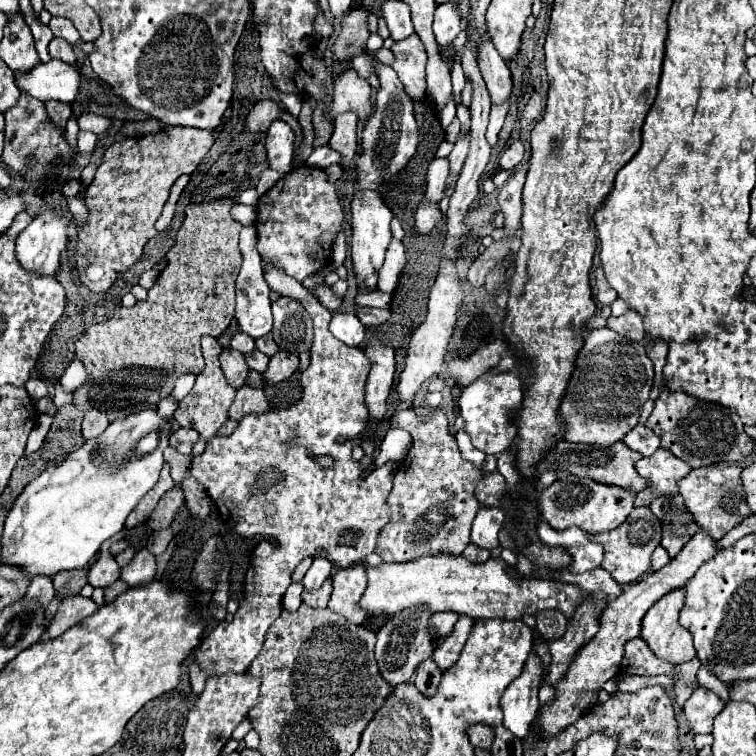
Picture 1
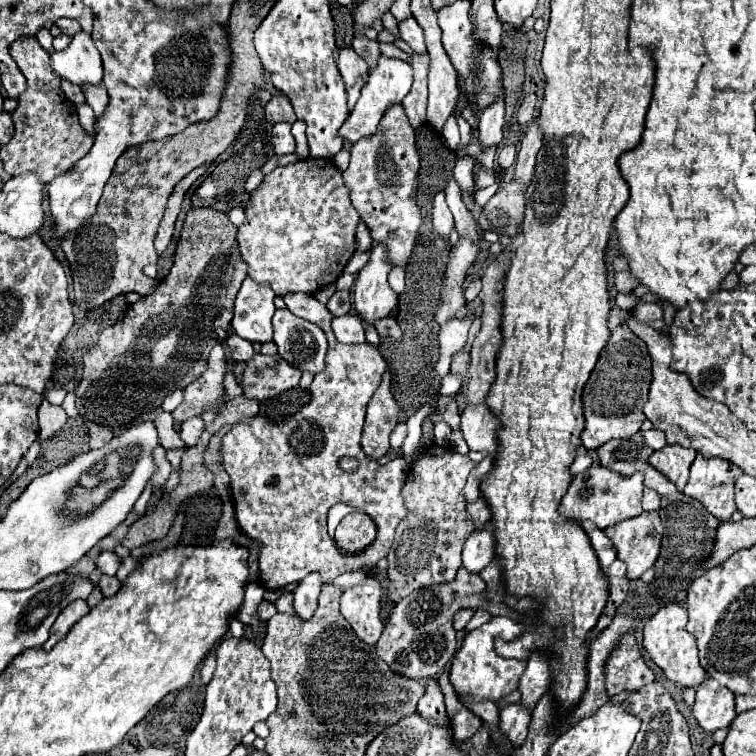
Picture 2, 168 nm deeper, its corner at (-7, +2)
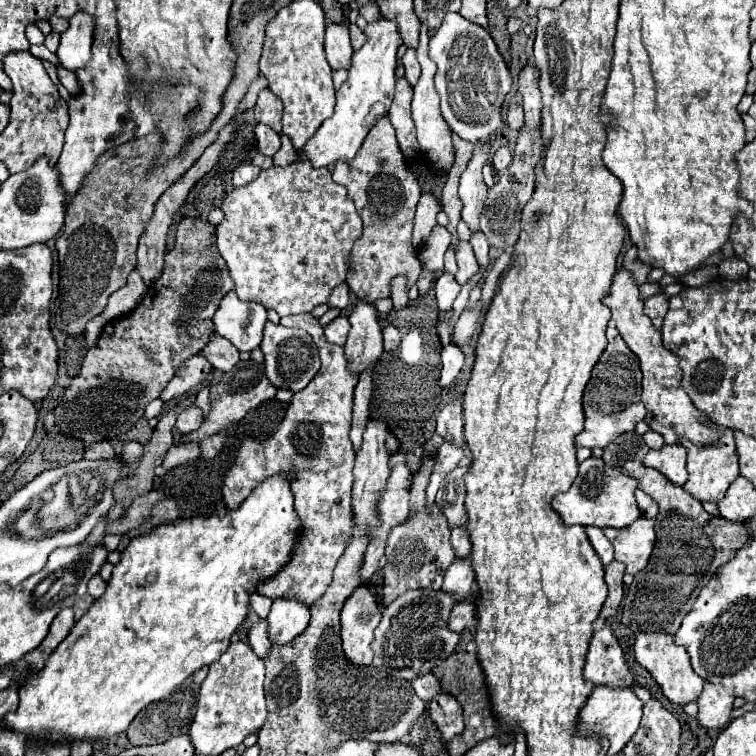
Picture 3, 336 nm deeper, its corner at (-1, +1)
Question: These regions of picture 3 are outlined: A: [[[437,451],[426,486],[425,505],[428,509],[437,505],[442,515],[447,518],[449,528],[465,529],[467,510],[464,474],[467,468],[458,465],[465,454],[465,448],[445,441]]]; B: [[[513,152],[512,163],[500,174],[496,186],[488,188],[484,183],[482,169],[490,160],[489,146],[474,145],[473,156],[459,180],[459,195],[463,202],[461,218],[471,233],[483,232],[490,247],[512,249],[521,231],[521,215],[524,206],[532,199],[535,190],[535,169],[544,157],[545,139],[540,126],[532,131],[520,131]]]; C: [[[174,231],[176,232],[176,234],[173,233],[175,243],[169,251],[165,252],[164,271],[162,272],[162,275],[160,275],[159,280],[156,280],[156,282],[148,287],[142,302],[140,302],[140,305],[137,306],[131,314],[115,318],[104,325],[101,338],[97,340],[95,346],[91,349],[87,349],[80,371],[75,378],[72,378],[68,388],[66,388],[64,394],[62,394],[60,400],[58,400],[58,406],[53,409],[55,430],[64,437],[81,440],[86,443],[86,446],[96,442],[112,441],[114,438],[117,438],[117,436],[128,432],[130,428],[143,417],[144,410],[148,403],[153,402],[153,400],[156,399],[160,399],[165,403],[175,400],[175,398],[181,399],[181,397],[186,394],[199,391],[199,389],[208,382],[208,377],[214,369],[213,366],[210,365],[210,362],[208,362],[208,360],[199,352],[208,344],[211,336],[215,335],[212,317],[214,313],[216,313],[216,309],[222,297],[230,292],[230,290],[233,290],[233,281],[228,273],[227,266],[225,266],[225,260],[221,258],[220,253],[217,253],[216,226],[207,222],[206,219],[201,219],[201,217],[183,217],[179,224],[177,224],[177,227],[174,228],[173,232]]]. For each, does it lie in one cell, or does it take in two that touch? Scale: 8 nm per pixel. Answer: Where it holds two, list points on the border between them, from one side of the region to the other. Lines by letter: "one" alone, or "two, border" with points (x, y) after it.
A: two, border (458, 466), (440, 482), (434, 499), (435, 504)
B: two, border (489, 189), (486, 192), (478, 220), (481, 230)
C: two, border (199, 353), (192, 355), (172, 375), (160, 391), (159, 398)

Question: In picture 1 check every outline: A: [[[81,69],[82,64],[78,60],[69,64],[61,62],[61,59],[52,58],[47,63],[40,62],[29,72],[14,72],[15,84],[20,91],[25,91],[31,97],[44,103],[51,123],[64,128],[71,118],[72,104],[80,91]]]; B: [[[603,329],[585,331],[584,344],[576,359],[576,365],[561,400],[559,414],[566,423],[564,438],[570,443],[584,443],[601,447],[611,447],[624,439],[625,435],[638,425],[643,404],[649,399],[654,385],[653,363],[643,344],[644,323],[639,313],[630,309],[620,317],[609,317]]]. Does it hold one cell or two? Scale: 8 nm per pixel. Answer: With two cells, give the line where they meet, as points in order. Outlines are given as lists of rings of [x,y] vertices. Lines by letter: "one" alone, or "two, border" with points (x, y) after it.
A: two, border (44, 103), (53, 99), (71, 104)
B: two, border (606, 326), (623, 336), (642, 342)

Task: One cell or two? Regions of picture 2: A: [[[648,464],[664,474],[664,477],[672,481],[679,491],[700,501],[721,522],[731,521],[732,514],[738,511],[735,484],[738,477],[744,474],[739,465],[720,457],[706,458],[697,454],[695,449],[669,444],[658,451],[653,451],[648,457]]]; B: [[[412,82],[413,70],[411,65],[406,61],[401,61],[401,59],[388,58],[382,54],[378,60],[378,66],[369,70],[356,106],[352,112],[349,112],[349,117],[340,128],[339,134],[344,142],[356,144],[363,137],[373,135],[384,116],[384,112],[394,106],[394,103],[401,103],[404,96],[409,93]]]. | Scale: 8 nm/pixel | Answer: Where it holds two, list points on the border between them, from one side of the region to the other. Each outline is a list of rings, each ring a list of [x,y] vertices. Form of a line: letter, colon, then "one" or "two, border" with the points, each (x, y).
A: two, border (697, 454), (691, 463), (683, 490)
B: one

